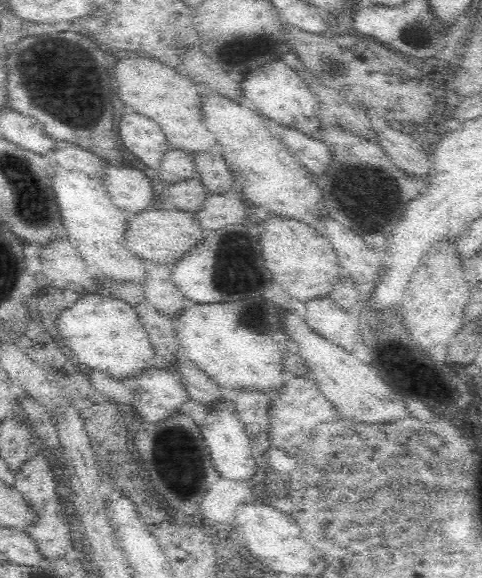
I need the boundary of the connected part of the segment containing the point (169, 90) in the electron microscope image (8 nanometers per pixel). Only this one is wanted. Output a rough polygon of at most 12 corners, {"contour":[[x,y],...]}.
{"contour":[[151,58],[115,64],[119,102],[169,148],[217,150],[187,76]]}

